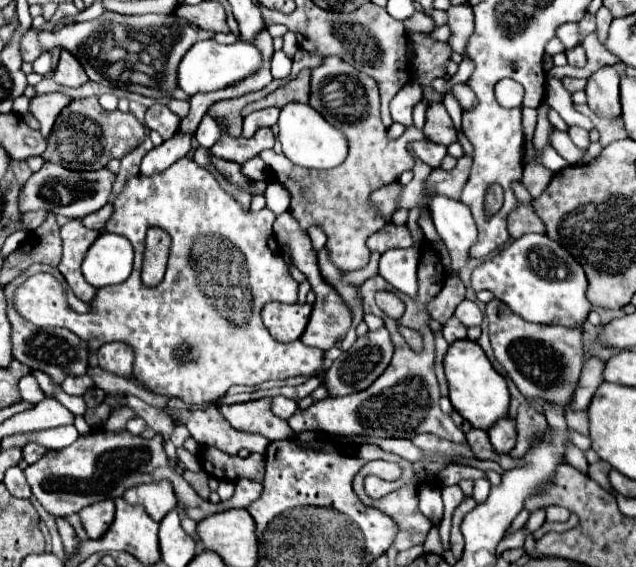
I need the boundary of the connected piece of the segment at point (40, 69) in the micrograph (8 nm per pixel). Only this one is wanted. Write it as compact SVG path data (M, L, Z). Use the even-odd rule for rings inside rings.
M42 52L42 56L34 60L32 68L34 68L36 74L42 74L42 76L48 74L48 72L52 70L52 64L50 64L50 52Z

